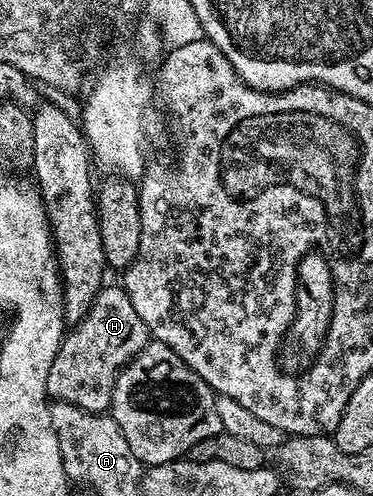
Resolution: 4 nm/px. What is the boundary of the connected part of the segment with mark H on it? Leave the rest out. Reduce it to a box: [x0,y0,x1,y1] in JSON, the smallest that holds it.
[48,284,148,414]

